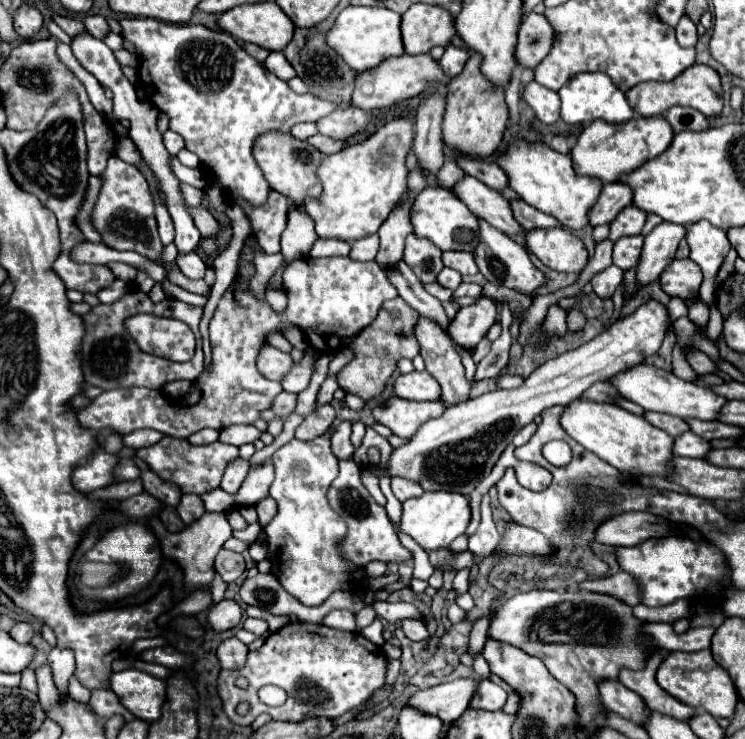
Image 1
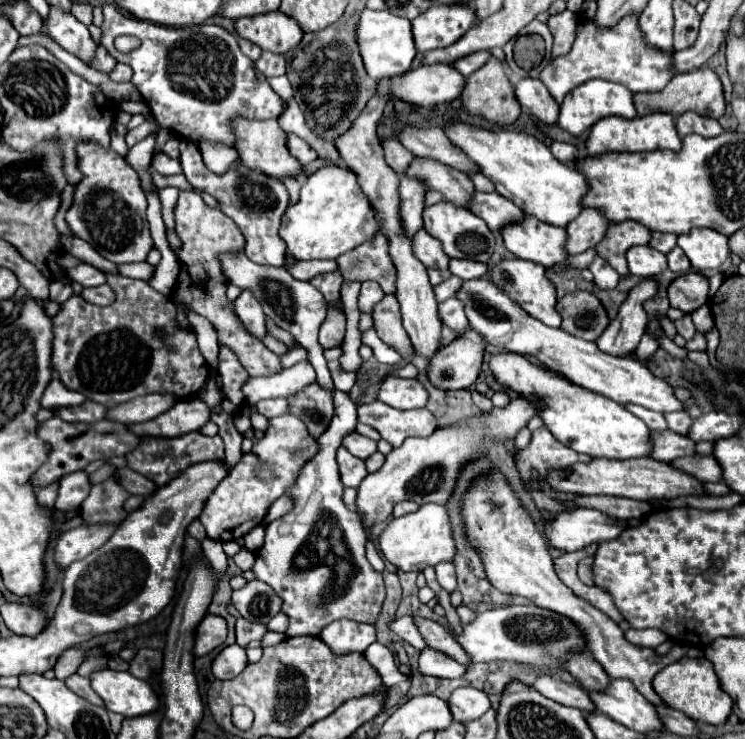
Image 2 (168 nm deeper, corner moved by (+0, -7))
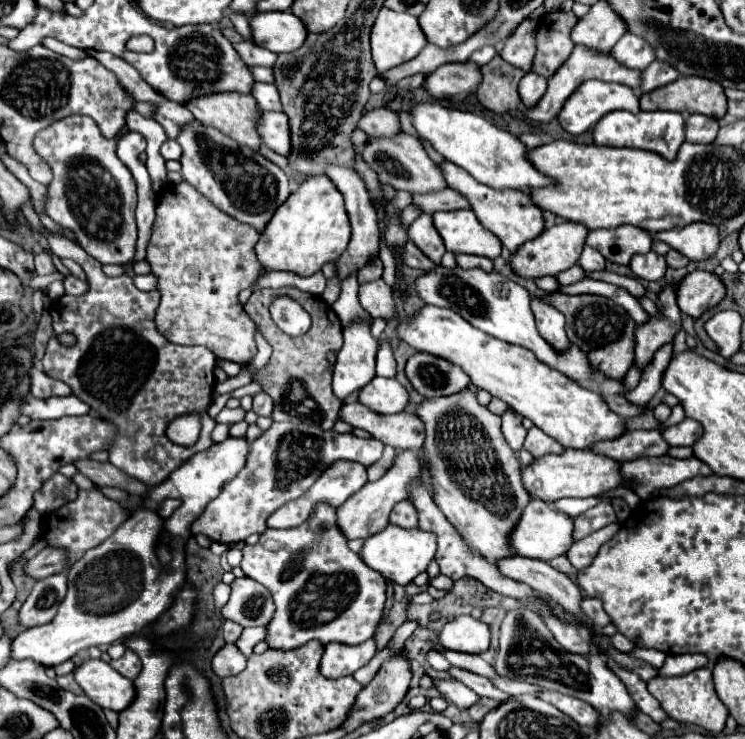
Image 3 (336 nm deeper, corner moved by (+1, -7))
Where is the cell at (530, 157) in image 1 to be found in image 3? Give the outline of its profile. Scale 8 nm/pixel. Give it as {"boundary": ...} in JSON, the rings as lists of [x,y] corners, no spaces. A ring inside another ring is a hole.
{"boundary":[[[428,101],[414,105],[410,115],[412,125],[422,139],[426,139],[446,161],[466,169],[480,183],[486,183],[494,189],[520,189],[520,191],[526,191],[530,187],[546,187],[548,183],[552,183],[550,177],[540,175],[526,159],[526,147],[520,143],[518,137],[494,127],[480,115],[448,109]]]}

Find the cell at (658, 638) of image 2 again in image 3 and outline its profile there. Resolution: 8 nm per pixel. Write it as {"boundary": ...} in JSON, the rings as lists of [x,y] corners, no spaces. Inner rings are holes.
{"boundary":[[[620,633],[612,635],[612,637],[610,637],[610,643],[612,643],[612,647],[614,647],[616,651],[620,651],[620,653],[628,653],[628,651],[634,649],[634,641],[628,641],[628,639],[626,639],[624,635],[620,635]]]}

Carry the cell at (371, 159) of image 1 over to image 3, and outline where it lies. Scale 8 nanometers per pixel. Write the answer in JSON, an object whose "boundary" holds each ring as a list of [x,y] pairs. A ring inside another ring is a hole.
{"boundary":[[[328,177],[306,179],[278,207],[266,223],[254,251],[266,271],[290,271],[300,277],[314,275],[324,263],[336,261],[350,241],[350,223],[346,219],[344,199]]]}

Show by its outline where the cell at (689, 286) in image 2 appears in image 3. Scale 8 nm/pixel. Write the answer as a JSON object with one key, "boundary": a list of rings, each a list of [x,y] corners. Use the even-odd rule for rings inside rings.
{"boundary":[[[692,271],[678,285],[678,307],[682,313],[698,319],[708,309],[716,307],[726,295],[726,287],[716,273]]]}

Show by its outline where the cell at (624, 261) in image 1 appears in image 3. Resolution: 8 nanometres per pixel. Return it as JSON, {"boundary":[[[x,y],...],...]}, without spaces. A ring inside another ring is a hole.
{"boundary":[[[646,253],[646,255],[634,255],[630,261],[630,269],[638,279],[644,281],[658,281],[666,273],[666,261],[662,255]]]}

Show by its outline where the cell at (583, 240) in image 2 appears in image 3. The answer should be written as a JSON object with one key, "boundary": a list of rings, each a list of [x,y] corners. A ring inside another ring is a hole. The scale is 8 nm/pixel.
{"boundary":[[[558,223],[554,227],[550,227],[548,231],[542,231],[536,239],[526,241],[522,247],[518,247],[512,255],[510,255],[510,269],[524,277],[524,279],[538,279],[538,277],[546,277],[546,275],[558,275],[560,271],[576,265],[578,255],[582,253],[584,247],[584,239],[586,239],[586,227],[582,227],[580,223]]]}

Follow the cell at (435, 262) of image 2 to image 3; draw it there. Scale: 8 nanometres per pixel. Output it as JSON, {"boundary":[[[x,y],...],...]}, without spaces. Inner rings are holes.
{"boundary":[[[422,213],[408,229],[408,239],[434,263],[440,263],[442,255],[446,253],[444,241],[434,227],[434,219],[428,213]]]}

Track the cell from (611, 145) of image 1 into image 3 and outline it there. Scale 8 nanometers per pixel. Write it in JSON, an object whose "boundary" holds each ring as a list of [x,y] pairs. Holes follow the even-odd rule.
{"boundary":[[[612,111],[610,115],[606,115],[606,119],[602,119],[602,123],[598,123],[598,127],[594,127],[594,143],[604,147],[646,149],[672,161],[676,159],[678,149],[684,143],[684,117],[680,113],[666,111]]]}

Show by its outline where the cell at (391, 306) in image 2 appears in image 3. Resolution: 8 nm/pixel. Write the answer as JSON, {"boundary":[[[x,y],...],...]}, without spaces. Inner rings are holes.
{"boundary":[[[384,279],[362,283],[358,293],[362,309],[366,309],[374,319],[384,317],[390,319],[394,315],[394,299],[392,289],[384,283]]]}

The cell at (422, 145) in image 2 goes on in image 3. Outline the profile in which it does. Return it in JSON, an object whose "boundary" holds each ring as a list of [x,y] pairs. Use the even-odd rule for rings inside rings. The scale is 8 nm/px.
{"boundary":[[[378,107],[378,109],[372,109],[372,111],[366,111],[358,123],[356,123],[356,129],[364,131],[368,137],[376,137],[376,135],[396,135],[400,131],[400,123],[398,123],[398,117],[396,113],[392,113],[390,109],[384,109],[384,107]]]}

